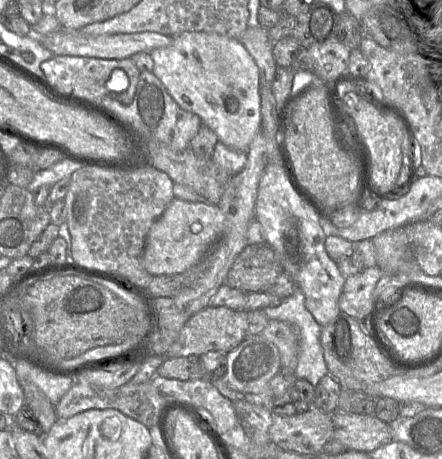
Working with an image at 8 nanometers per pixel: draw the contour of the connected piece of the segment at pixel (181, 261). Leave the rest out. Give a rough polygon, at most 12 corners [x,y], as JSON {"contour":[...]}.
{"contour":[[174,197],[146,237],[152,276],[195,265],[222,232],[209,202]]}

